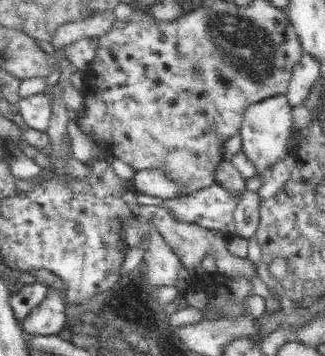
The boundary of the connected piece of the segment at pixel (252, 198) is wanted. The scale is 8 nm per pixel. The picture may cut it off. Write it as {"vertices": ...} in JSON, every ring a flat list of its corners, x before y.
{"vertices":[[245,188,237,198,234,211,236,234,246,241,252,241,260,227,260,205,262,198,260,193]]}

